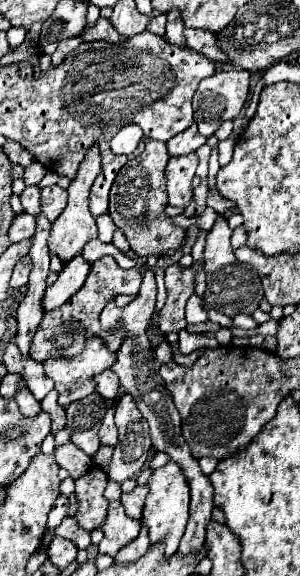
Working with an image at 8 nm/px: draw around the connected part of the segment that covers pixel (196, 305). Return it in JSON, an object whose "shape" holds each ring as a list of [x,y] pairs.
{"shape":[[[196,294],[186,304],[186,322],[188,324],[200,324],[208,320],[206,312],[202,308],[202,300]]]}

